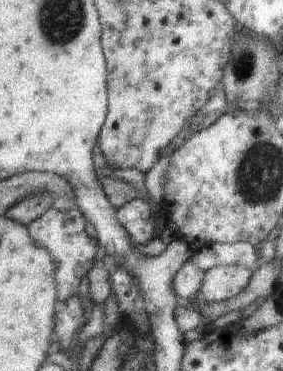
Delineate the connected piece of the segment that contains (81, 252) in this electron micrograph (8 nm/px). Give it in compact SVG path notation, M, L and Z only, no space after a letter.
M51 207L27 227L31 239L37 245L47 249L53 257L58 302L64 303L70 297L77 296L79 283L93 267L95 255L99 251L98 241L89 237L87 231L85 231L85 220L79 208L74 207L69 211L61 211Z

